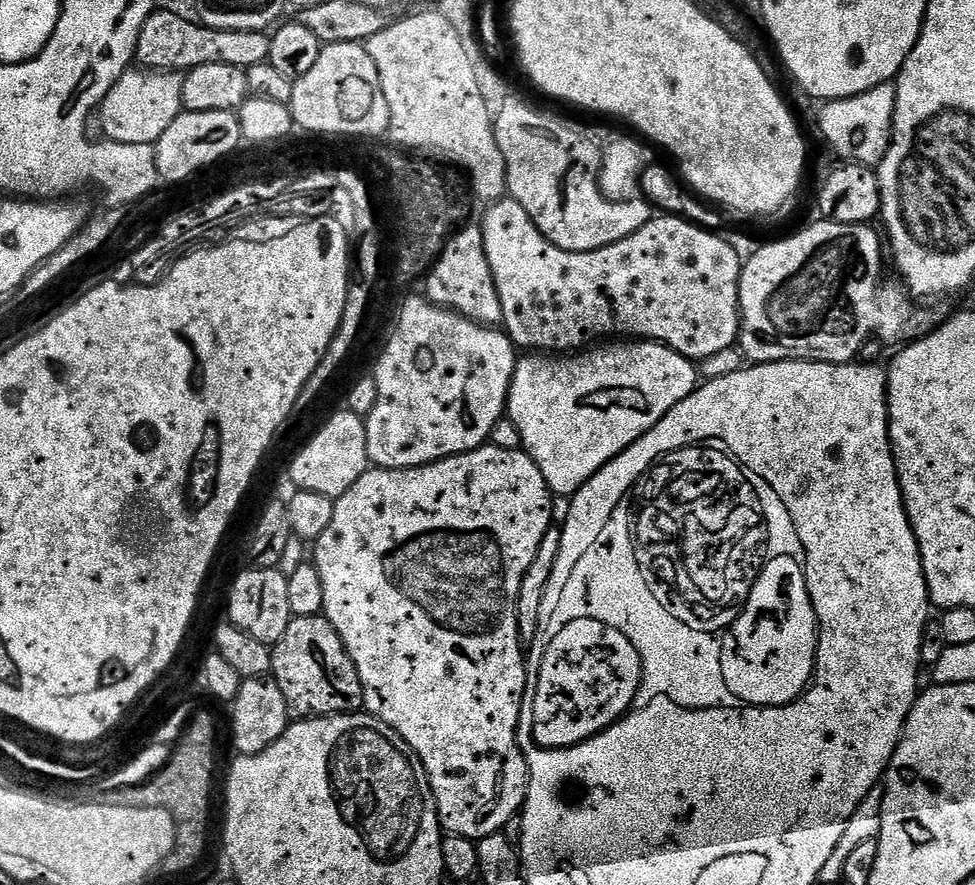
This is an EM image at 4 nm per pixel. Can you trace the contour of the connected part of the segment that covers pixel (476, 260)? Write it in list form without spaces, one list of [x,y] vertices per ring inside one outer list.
[[[464,226],[450,237],[436,263],[427,273],[428,289],[426,295],[433,304],[459,312],[468,320],[477,320],[479,324],[489,326],[503,325],[502,302],[498,298],[496,283],[486,258],[486,246],[479,227]]]

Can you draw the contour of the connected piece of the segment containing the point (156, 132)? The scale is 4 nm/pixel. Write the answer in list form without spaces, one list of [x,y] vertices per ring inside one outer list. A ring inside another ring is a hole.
[[[130,68],[110,89],[98,108],[102,128],[111,143],[155,145],[174,118],[183,112],[184,76],[177,72],[158,72]]]

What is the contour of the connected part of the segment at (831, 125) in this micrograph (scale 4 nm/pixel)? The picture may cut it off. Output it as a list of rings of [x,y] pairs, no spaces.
[[[889,82],[845,100],[825,103],[820,112],[820,132],[844,162],[879,165],[892,145],[892,123],[896,114],[896,85]]]

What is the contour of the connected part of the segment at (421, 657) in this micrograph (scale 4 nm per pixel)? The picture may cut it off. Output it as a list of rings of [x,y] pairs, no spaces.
[[[485,446],[483,448],[476,448],[472,452],[460,452],[457,456],[447,456],[445,460],[435,460],[433,464],[423,464],[420,468],[369,467],[368,471],[362,474],[362,478],[358,478],[358,482],[354,482],[354,486],[350,486],[350,490],[346,490],[346,494],[342,494],[335,501],[334,518],[330,518],[330,526],[326,526],[326,530],[322,530],[320,537],[314,541],[314,548],[316,548],[314,563],[318,574],[322,578],[322,594],[324,595],[323,615],[327,616],[328,621],[334,626],[334,630],[338,630],[338,634],[342,638],[342,642],[346,646],[346,650],[358,670],[358,678],[362,682],[362,690],[364,691],[363,711],[367,715],[386,722],[386,726],[393,728],[418,754],[418,758],[424,763],[424,769],[426,770],[428,781],[432,787],[432,793],[436,799],[436,808],[440,812],[440,823],[443,831],[453,836],[464,836],[468,840],[479,842],[490,835],[503,833],[507,829],[507,824],[512,819],[513,823],[521,815],[524,802],[528,798],[528,763],[524,761],[524,751],[520,748],[518,737],[520,734],[520,711],[524,705],[524,691],[528,689],[530,673],[526,663],[525,649],[520,649],[522,641],[520,638],[520,623],[516,617],[516,603],[520,597],[521,590],[526,587],[526,577],[531,573],[534,565],[537,563],[538,557],[541,555],[542,549],[540,547],[544,544],[544,535],[547,534],[548,527],[552,524],[552,500],[554,501],[554,494],[548,488],[546,478],[542,478],[542,470],[538,470],[538,466],[529,458],[527,452],[523,450],[502,450],[501,448]]]

